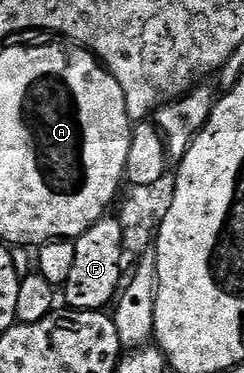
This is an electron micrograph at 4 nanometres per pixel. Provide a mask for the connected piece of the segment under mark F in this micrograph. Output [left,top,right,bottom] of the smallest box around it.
[65,218,125,312]

